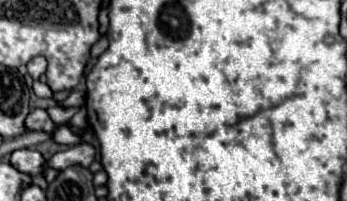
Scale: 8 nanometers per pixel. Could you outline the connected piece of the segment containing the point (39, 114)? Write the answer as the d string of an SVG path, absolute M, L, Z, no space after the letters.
M37 107L37 109L33 109L29 115L27 115L27 133L33 133L33 131L45 131L45 133L49 133L49 131L53 131L53 121L51 121L51 117L47 115L47 111L45 109L41 109L41 107Z

